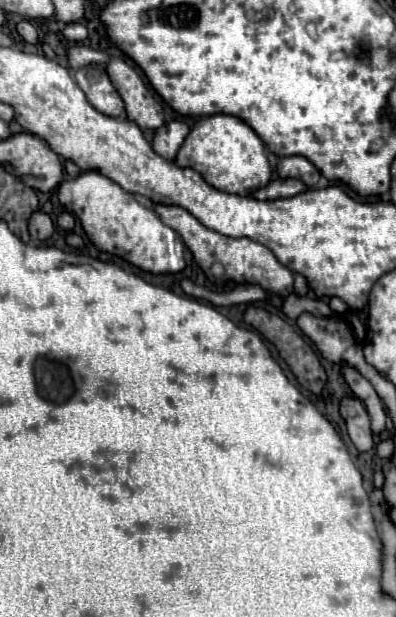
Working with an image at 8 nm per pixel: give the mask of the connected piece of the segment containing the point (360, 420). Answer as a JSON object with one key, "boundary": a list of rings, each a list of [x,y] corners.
{"boundary":[[[354,397],[342,399],[340,413],[346,419],[348,435],[352,443],[358,447],[358,451],[370,451],[372,449],[372,427],[370,427],[370,415],[364,403]]]}

